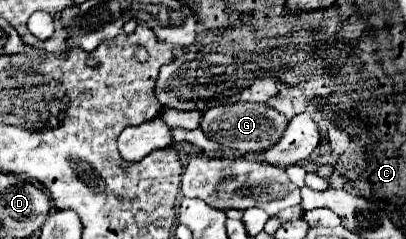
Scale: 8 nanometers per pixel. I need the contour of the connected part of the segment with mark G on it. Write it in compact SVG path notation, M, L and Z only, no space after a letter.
M232 103L212 107L202 113L202 125L200 125L200 129L210 141L216 141L230 149L238 149L242 155L268 151L272 145L278 143L286 127L288 119L264 103Z

